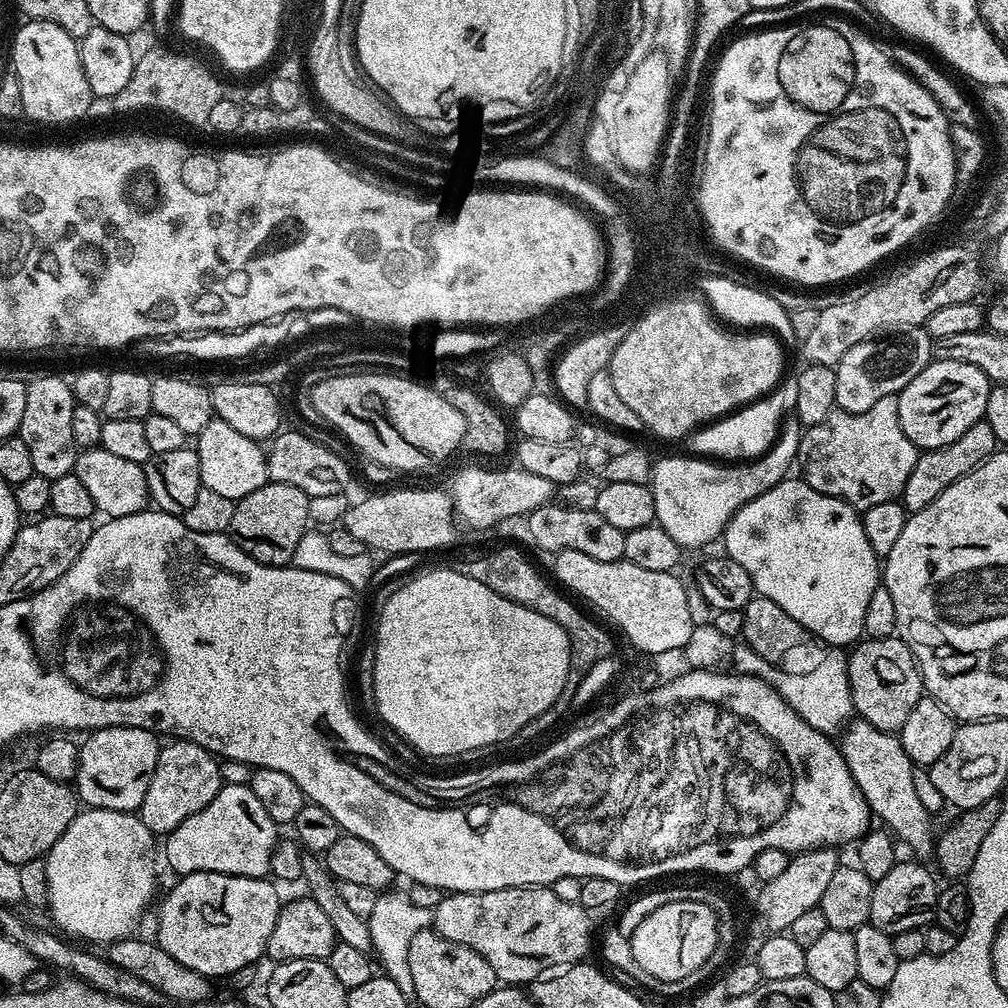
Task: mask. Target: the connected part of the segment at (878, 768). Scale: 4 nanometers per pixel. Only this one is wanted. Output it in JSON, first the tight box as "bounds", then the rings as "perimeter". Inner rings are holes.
{"bounds":[838,718,934,856],"perimeter":[[[856,718],[843,729],[838,747],[858,790],[862,790],[866,798],[871,815],[875,819],[877,816],[880,819],[877,821],[887,828],[903,847],[905,844],[906,847],[913,848],[920,856],[926,855],[927,852],[929,855],[934,848],[934,816],[918,799],[914,787],[914,765],[906,750],[902,750],[899,735],[878,730],[878,726],[870,726],[870,722]]]}

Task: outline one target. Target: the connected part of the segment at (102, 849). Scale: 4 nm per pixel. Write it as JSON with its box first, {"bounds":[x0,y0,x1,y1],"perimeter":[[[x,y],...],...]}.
{"bounds":[44,808,160,944],"perimeter":[[[105,808],[79,811],[44,858],[48,886],[47,907],[53,920],[62,928],[60,930],[75,939],[101,944],[131,937],[156,892],[157,864],[160,860],[158,842],[156,844],[155,840],[155,833],[135,813]]]}

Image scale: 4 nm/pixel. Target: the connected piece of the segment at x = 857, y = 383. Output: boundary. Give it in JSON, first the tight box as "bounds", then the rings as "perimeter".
{"bounds":[834,327,933,412],"perimeter":[[[923,327],[881,334],[850,346],[834,366],[837,380],[835,407],[841,412],[870,410],[878,398],[897,395],[920,371],[931,364],[933,339]]]}

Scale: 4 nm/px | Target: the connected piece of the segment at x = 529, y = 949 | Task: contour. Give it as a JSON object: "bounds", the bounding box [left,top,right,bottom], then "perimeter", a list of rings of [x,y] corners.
{"bounds":[434,886,592,986],"perimeter":[[[548,886],[454,892],[434,910],[435,931],[482,954],[504,986],[528,986],[549,970],[581,963],[592,944],[592,920],[580,903],[562,902]]]}

